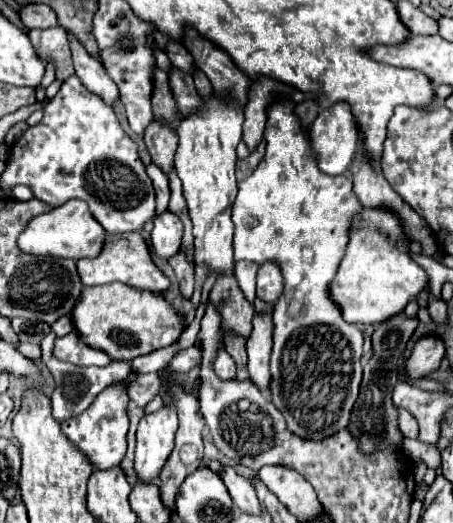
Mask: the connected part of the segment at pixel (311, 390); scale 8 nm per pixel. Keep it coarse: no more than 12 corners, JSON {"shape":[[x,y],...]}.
{"shape":[[293,102],[239,182],[235,258],[275,262],[271,402],[349,426],[363,334],[329,292],[361,210]]}

